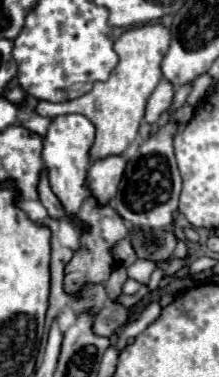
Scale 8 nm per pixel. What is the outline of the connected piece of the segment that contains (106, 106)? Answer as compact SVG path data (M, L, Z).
M161 23L141 25L127 29L117 41L115 41L115 53L119 55L119 63L113 69L111 77L103 83L95 83L93 89L79 99L65 101L65 103L49 103L39 101L35 113L41 117L57 117L63 113L81 113L89 117L89 121L97 129L97 141L91 147L91 159L101 159L107 155L119 155L125 153L129 143L137 137L139 123L145 113L147 97L153 93L157 83L161 81L161 59L167 53L171 43L171 33Z

